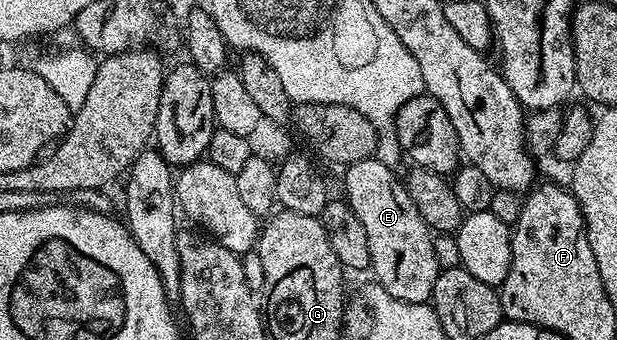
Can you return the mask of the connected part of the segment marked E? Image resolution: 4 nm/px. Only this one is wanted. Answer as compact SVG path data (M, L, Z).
M372 156L355 162L342 171L343 190L345 201L357 212L357 220L365 228L365 236L369 240L369 256L371 264L370 273L374 281L382 285L389 295L396 297L399 301L430 303L431 293L435 287L435 281L439 275L440 268L437 264L437 256L433 252L433 234L427 229L425 220L421 220L421 212L409 200L409 192L406 185L394 174L392 167L378 156Z

